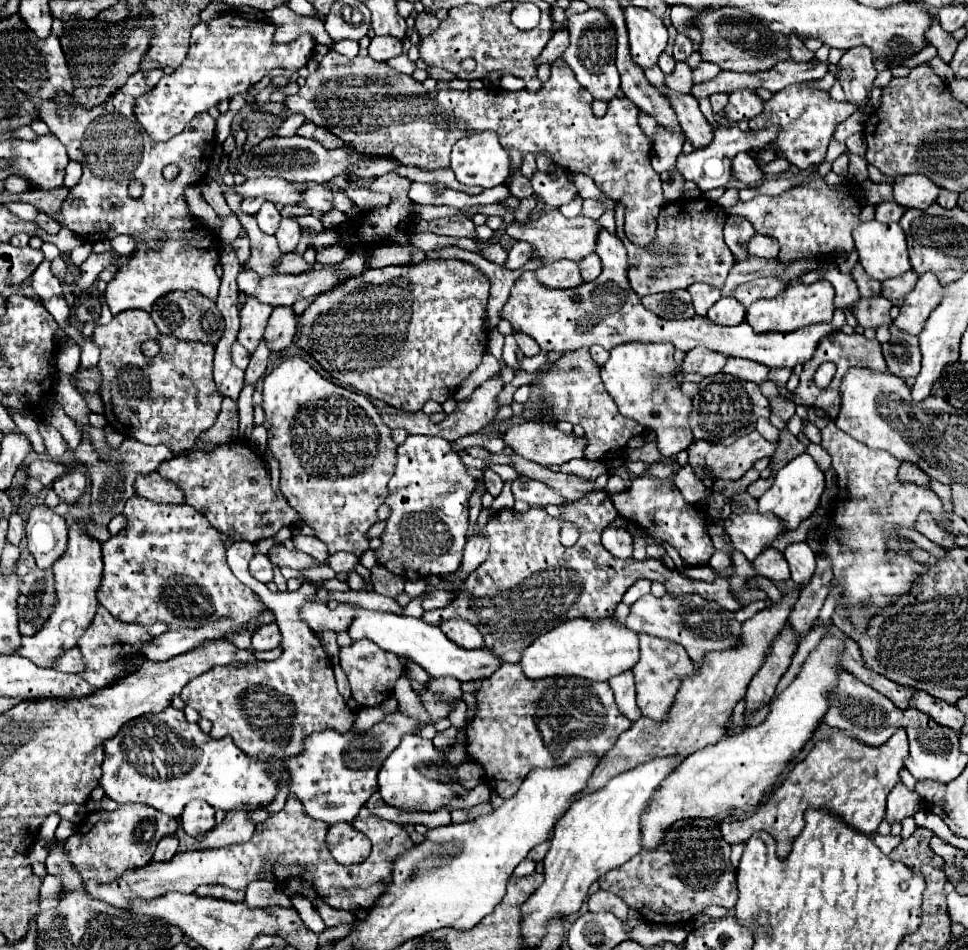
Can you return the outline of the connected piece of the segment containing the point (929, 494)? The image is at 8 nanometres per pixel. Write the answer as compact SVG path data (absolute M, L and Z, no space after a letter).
M832 420L822 430L820 446L832 456L832 468L836 470L836 478L838 478L838 498L836 498L836 506L832 512L832 526L826 532L824 546L822 546L822 554L824 554L824 558L828 558L832 562L832 572L834 572L830 590L834 590L834 588L840 590L836 602L844 602L844 606L838 604L836 608L840 608L848 614L848 620L852 622L856 632L864 634L868 630L868 622L880 610L892 606L896 598L906 596L912 590L912 586L916 584L916 580L920 576L928 574L928 566L914 560L914 556L910 552L896 550L892 554L892 550L888 548L888 540L900 540L902 538L900 528L916 528L916 520L922 512L928 512L944 532L948 532L950 520L948 520L948 512L944 510L942 500L936 496L936 492L932 488L918 486L912 482L902 482L898 478L900 462L894 456L890 456L886 450L874 450L874 448L854 440L850 434L842 432Z

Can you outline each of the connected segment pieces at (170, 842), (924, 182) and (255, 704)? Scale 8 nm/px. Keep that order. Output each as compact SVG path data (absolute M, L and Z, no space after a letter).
M168 836L168 838L162 838L156 846L156 852L152 856L154 862L168 862L178 850L178 838L176 836Z
M908 174L894 180L894 200L904 208L926 210L936 202L940 192L942 188L924 174Z
M232 540L226 544L226 558L234 576L252 588L264 604L272 606L282 635L282 656L274 662L252 666L212 668L212 672L188 682L180 698L202 718L212 722L212 738L230 736L244 754L256 760L284 760L298 756L304 750L304 740L314 732L348 732L356 714L336 690L332 664L318 636L302 620L296 620L296 608L300 608L304 600L314 598L316 586L302 584L294 592L270 592L266 584L250 576L248 562L252 556L254 546L250 542Z

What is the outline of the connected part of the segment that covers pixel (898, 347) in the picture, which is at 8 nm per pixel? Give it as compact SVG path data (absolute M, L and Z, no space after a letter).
M884 342L882 354L888 364L888 370L902 380L914 378L920 372L920 350L918 346L910 346L906 342Z

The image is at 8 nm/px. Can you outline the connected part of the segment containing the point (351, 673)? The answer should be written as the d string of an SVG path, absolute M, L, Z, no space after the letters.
M358 640L352 642L348 648L340 648L340 666L350 682L352 698L360 706L376 706L384 702L394 692L394 684L404 672L404 666L396 654L384 652L382 648L378 648L368 640Z

